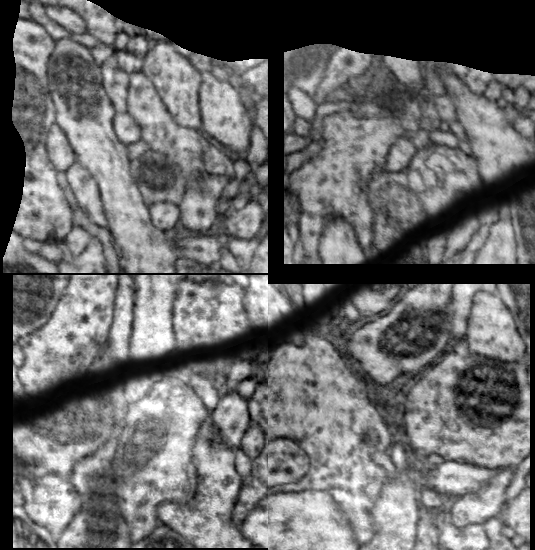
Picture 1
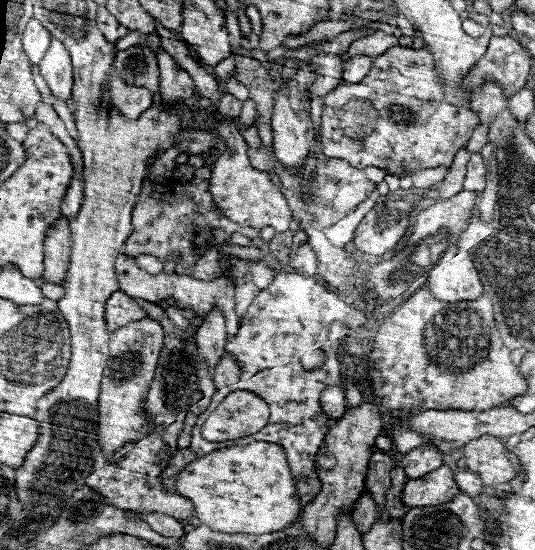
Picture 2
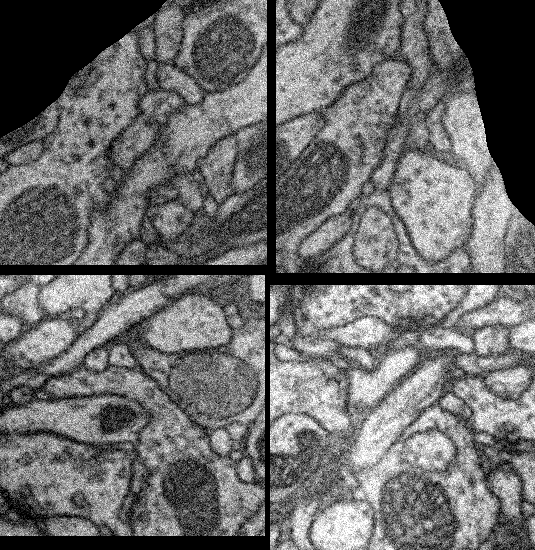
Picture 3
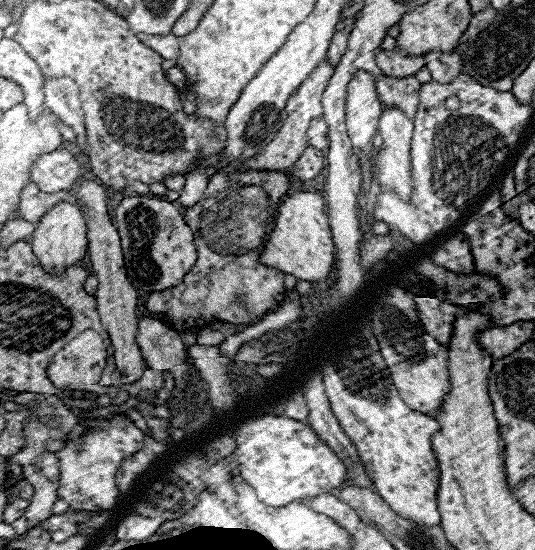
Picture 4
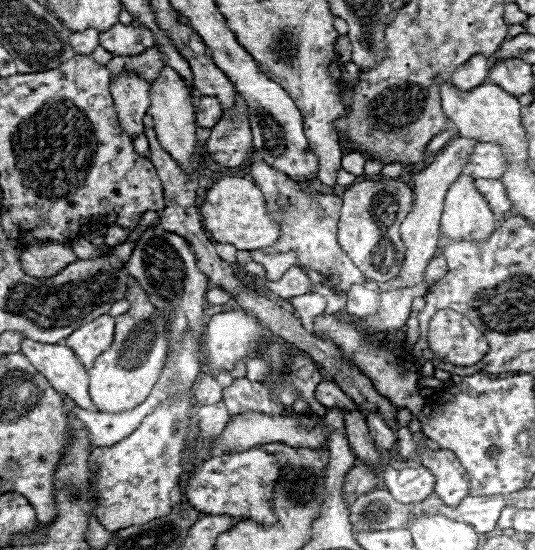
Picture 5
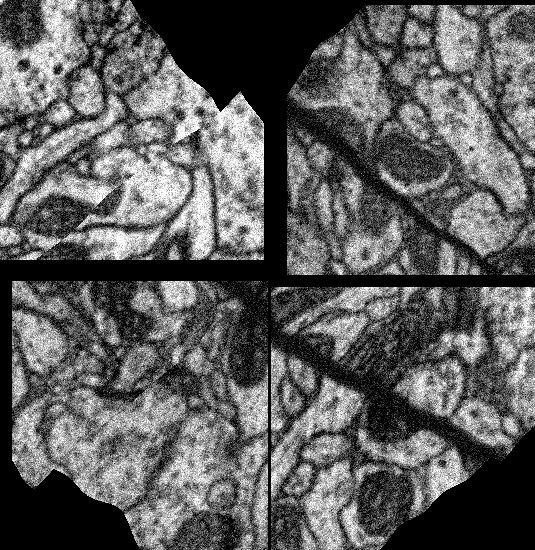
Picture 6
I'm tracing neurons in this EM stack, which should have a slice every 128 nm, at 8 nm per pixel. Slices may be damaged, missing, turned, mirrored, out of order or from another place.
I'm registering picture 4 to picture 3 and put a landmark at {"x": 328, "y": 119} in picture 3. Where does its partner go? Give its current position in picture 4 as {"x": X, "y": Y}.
{"x": 415, "y": 430}

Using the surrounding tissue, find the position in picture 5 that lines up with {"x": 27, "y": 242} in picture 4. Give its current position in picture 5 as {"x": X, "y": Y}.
{"x": 497, "y": 228}

